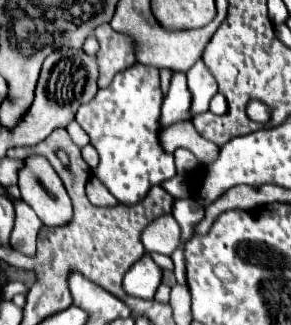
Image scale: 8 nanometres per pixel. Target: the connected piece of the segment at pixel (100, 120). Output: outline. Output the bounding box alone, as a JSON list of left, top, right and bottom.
[77,65,175,205]

